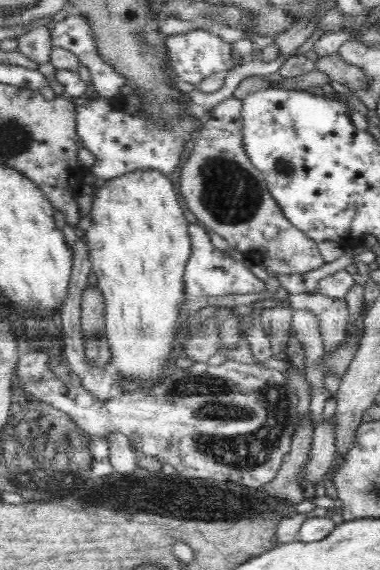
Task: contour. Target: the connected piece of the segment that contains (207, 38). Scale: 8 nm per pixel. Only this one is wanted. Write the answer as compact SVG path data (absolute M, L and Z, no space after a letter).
M195 28L184 34L167 35L165 44L173 72L179 79L189 84L196 85L208 76L229 71L238 65L232 56L232 44L223 41L210 31Z

